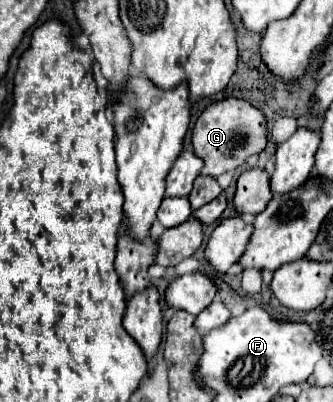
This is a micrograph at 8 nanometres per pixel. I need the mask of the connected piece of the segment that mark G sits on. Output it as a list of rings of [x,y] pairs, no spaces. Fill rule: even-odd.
[[[224,98],[206,106],[206,110],[198,116],[192,130],[192,146],[194,152],[204,160],[202,176],[220,176],[224,172],[236,170],[244,166],[246,158],[252,154],[260,154],[266,148],[268,124],[262,110],[254,108],[246,100]]]

